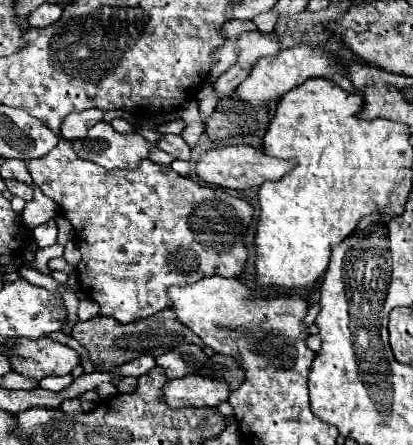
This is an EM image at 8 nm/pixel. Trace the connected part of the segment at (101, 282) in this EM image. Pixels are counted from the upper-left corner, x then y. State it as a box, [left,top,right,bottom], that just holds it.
[27,139,253,323]

